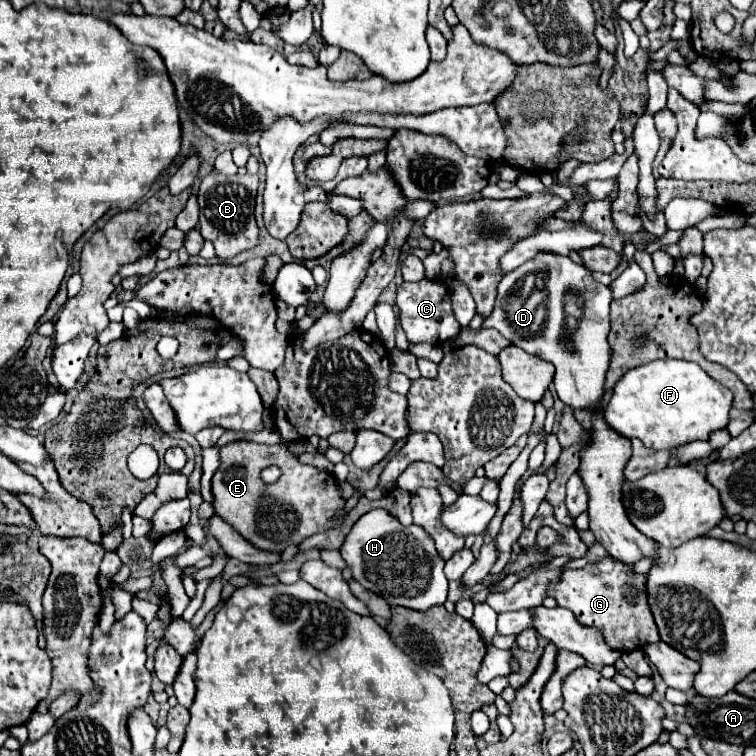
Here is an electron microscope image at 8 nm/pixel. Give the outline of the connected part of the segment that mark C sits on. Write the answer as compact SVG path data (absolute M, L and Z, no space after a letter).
M423 279L421 283L403 283L397 289L397 307L399 307L399 321L409 339L409 343L445 343L461 331L453 309L451 309L451 295L447 287L439 281Z

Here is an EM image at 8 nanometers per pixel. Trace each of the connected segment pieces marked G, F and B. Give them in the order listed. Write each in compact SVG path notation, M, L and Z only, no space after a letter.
M605 557L597 563L585 565L583 569L565 569L561 583L557 587L549 587L549 595L559 603L559 607L571 609L577 615L579 623L603 631L609 647L617 651L633 651L661 639L647 603L645 583L647 575L633 573L631 565L621 563L613 557Z
M661 359L627 371L615 385L615 393L603 415L605 421L627 439L637 437L649 449L671 451L693 441L707 441L713 431L725 429L731 405L733 393L715 379L709 379L697 363Z
M211 171L199 187L197 199L201 207L199 231L203 239L215 245L219 259L231 259L243 251L249 251L257 245L259 227L255 223L255 197L259 187L259 175L221 175Z

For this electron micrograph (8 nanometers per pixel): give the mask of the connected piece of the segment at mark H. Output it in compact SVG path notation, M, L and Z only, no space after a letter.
M385 509L365 513L347 535L341 555L353 577L369 591L381 595L391 607L429 611L447 601L449 583L443 575L445 561L437 555L433 539L417 525L401 525Z

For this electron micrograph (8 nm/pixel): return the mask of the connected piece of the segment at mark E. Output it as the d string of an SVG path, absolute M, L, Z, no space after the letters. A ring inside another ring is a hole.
M251 441L227 443L225 447L221 447L221 465L213 475L213 497L215 497L215 513L263 551L285 551L285 543L301 543L313 533L333 527L335 525L331 521L333 515L345 505L331 473L303 465L297 459L297 455L291 453L285 445L261 445ZM271 465L277 465L281 469L281 475L273 485L267 485L261 479L261 471Z

